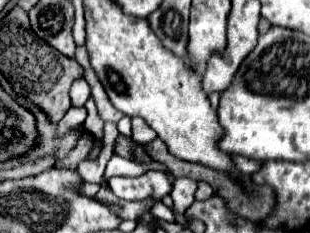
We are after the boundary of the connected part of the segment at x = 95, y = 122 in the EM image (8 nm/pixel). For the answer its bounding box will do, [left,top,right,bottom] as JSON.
[83,97,104,138]

